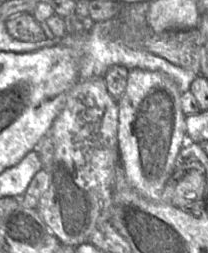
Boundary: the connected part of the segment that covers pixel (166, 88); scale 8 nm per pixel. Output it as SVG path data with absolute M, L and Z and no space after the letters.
M135 68L129 70L126 90L117 101L119 163L132 188L154 201L162 201L165 186L173 174L176 158L184 145L186 115L181 107L181 96L177 84L167 74Z

